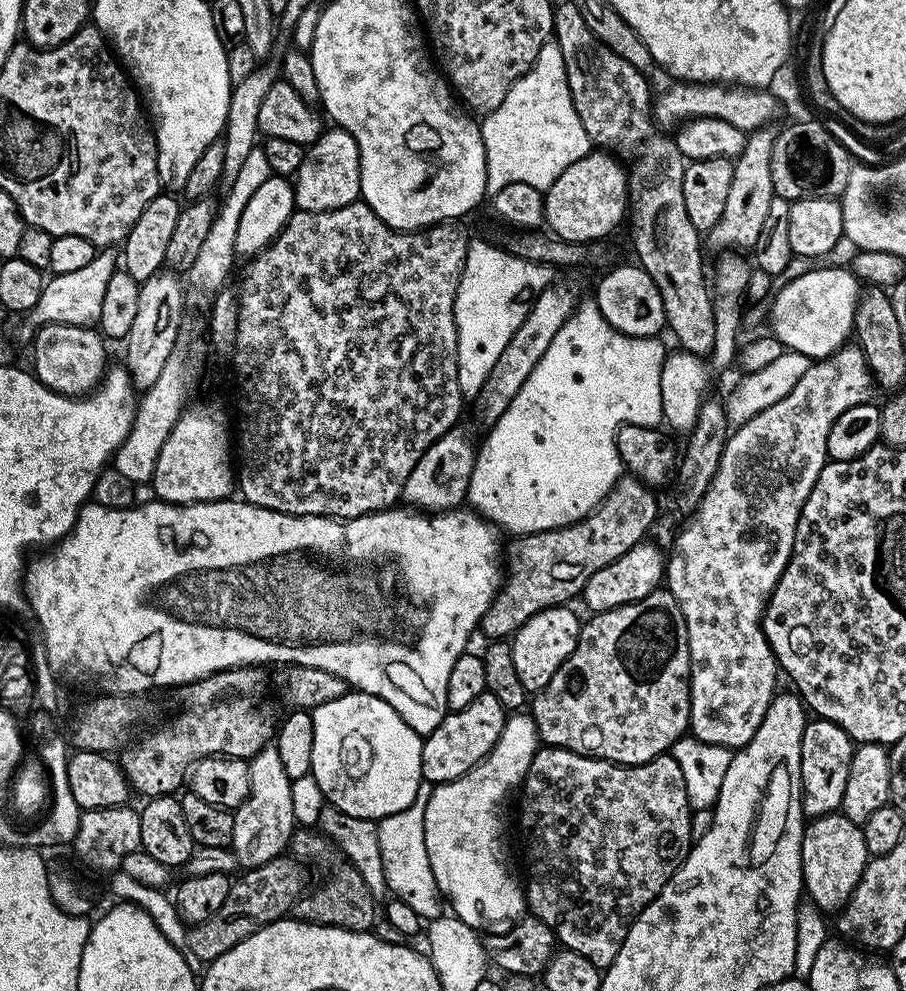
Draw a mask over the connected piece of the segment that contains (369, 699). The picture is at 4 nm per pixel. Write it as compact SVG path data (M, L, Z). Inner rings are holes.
M350 690L342 698L334 698L334 702L326 702L322 706L311 709L311 714L314 722L314 754L312 755L310 774L317 780L324 799L329 805L336 807L353 818L370 819L379 822L386 819L390 814L398 814L398 810L406 810L406 806L410 806L414 802L416 791L420 789L422 783L420 763L422 762L424 741L413 728L406 726L406 722L394 710L394 706L390 706L385 700L377 696L371 696L359 690Z

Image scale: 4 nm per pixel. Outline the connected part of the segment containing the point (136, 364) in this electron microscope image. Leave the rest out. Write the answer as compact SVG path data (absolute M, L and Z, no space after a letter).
M161 270L141 283L138 311L133 325L130 326L130 334L122 344L122 364L128 369L133 388L143 390L154 386L170 359L174 346L181 343L180 327L184 324L184 300L186 302L186 284L177 273Z

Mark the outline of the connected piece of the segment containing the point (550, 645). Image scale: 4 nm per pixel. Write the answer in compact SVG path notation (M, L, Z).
M557 606L542 610L529 618L517 630L516 635L511 637L510 647L514 654L514 666L518 670L518 678L522 678L522 686L530 694L544 689L546 682L554 678L558 666L562 666L562 662L570 658L578 642L582 620L581 617L576 617L570 609L571 607L568 606Z

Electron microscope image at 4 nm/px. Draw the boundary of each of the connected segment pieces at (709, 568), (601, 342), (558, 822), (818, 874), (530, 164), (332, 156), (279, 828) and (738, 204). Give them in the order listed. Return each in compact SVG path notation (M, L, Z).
M845 346L826 356L809 363L805 367L802 378L798 381L798 386L782 398L782 402L774 402L767 410L762 410L762 414L754 414L744 424L739 425L729 435L722 450L722 458L718 462L718 470L714 474L714 482L710 482L710 490L702 498L702 502L691 513L688 525L684 529L675 533L670 545L670 555L666 560L666 588L678 602L682 610L682 618L686 622L686 634L688 635L688 649L690 650L690 722L688 723L691 735L704 743L713 743L714 746L722 746L735 750L744 748L750 738L754 738L754 733L758 731L758 726L762 726L762 718L766 718L766 710L772 704L773 696L777 695L776 672L778 676L778 665L776 655L772 653L772 648L768 645L768 639L764 633L763 618L764 608L772 596L774 586L778 578L786 570L788 561L792 559L792 547L794 546L794 534L802 514L802 506L806 506L806 498L810 498L810 490L818 482L818 474L822 474L825 464L828 463L828 439L830 438L830 426L846 414L846 410L858 408L869 403L872 396L874 381L872 372L868 368L868 363L864 357L864 352L859 346Z
M588 298L588 301L579 305L578 311L564 323L562 330L554 334L554 342L550 342L550 347L546 349L546 354L542 354L542 362L534 366L530 378L522 382L522 390L514 394L514 402L498 418L496 424L487 429L488 437L484 440L484 445L479 445L474 462L474 474L470 474L470 486L468 487L467 503L485 520L496 525L497 529L505 533L516 532L512 534L527 534L530 532L545 532L555 528L565 528L567 524L576 524L584 520L596 507L599 507L609 490L616 485L620 479L623 470L618 444L616 442L616 432L622 422L630 426L646 426L647 428L656 428L663 421L662 414L662 366L666 359L664 353L664 344L660 338L651 336L624 336L606 322L606 318L600 313L600 307L597 306L595 299Z
M541 746L536 749L536 753L534 754L534 758L530 762L530 770L526 774L526 778L524 779L524 783L522 787L519 789L518 796L520 795L520 836L524 839L524 860L528 863L528 880L526 879L526 908L531 915L536 916L542 922L546 922L546 926L550 926L550 930L556 936L557 941L567 951L569 952L577 952L578 954L582 954L586 958L590 958L590 962L594 962L594 966L601 970L605 968L609 968L611 964L614 962L614 958L618 958L618 950L622 950L622 942L626 942L626 934L630 930L630 926L635 922L638 918L638 914L642 909L645 908L647 904L650 902L654 902L654 898L656 895L660 893L662 890L662 886L666 886L666 882L670 882L670 878L673 874L676 873L677 870L680 869L682 865L684 865L684 860L688 856L688 852L692 849L692 845L694 843L693 838L691 836L691 818L692 813L694 811L691 802L687 798L687 790L685 779L682 776L682 769L679 766L678 762L670 754L665 754L662 756L656 756L650 762L646 762L645 764L634 764L631 766L625 766L622 764L611 764L608 760L596 760L593 756L583 756L582 754L578 754L577 752L571 752L570 750L566 750L565 748L550 748L547 746Z
M842 814L815 817L805 827L802 838L802 870L807 899L825 914L839 913L852 897L869 859L861 825L850 822L850 818Z
M552 38L538 50L530 70L510 86L502 106L487 113L479 125L486 154L488 194L501 192L511 184L547 190L566 166L574 166L594 148L578 119L578 110L574 110L566 82L566 62L562 62L562 50Z
M339 126L329 127L305 151L300 171L294 177L296 206L301 212L325 212L357 203L360 196L360 151L358 142Z
M269 746L252 757L250 767L250 788L248 797L232 812L234 818L234 834L230 845L232 852L238 858L240 868L247 870L257 868L270 862L276 856L285 855L284 848L293 843L294 833L298 825L293 811L291 798L292 781L282 770L282 761L278 758L275 746Z
M771 127L758 128L747 133L744 148L733 163L733 181L726 197L726 206L723 207L717 224L706 232L706 244L709 249L751 250L758 242L758 233L766 223L766 213L770 211L770 202L774 195L770 178L770 158L775 141L776 132Z

